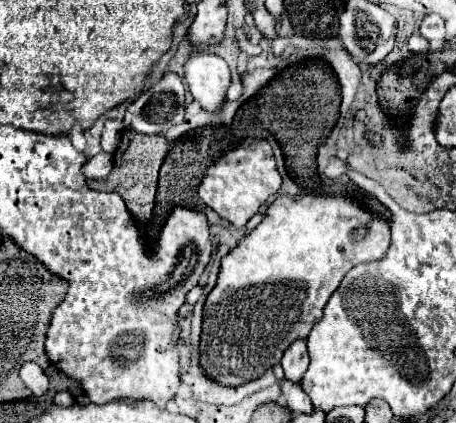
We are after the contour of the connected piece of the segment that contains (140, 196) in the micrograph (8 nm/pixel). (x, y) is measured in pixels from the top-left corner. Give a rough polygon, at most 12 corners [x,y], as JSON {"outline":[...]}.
{"outline":[[125,130],[105,180],[141,232],[153,214],[169,142]]}

